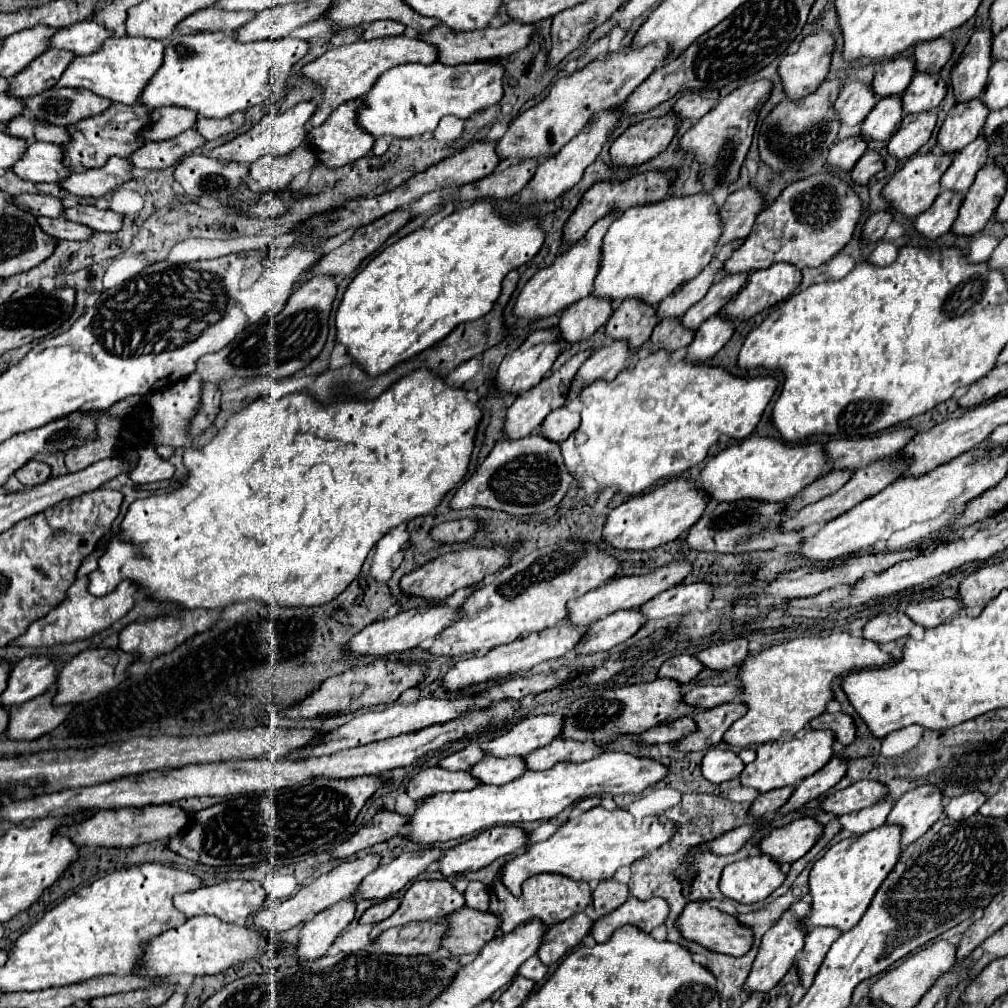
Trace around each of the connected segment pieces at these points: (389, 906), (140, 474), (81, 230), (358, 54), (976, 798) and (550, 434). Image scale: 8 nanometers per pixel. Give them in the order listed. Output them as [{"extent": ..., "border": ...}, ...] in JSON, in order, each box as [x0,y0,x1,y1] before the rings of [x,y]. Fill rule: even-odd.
[{"extent":[359,897,399,925],"border":[[[389,897],[389,899],[385,899],[385,901],[381,901],[381,903],[369,907],[369,909],[361,915],[359,923],[363,923],[363,925],[379,923],[379,921],[387,919],[389,915],[393,915],[393,911],[395,911],[397,907],[399,907],[399,897]]]},{"extent":[129,443,175,483],"border":[[[145,443],[143,447],[137,447],[137,453],[139,453],[139,461],[137,461],[135,469],[129,473],[129,479],[133,483],[163,481],[173,475],[175,467],[155,453],[153,443]]]},{"extent":[39,217,95,241],"border":[[[39,217],[41,229],[47,231],[49,235],[53,235],[55,239],[69,239],[69,241],[85,241],[89,239],[95,231],[91,227],[85,227],[81,223],[69,221],[65,217],[57,217],[57,219],[49,219],[49,217]]]},{"extent":[303,35,439,127],"border":[[[397,35],[397,37],[381,37],[381,39],[373,39],[373,41],[357,41],[357,43],[341,45],[337,49],[323,53],[319,59],[315,59],[303,67],[303,75],[317,81],[325,89],[323,101],[319,103],[319,111],[315,111],[313,119],[309,121],[311,127],[323,125],[327,121],[329,113],[333,113],[341,103],[363,97],[365,91],[369,91],[373,87],[373,83],[391,67],[397,67],[401,63],[429,65],[429,63],[437,61],[437,55],[439,55],[437,47],[419,39],[417,35],[411,35],[411,37]]]},{"extent":[945,791,987,819],"border":[[[967,791],[959,797],[953,797],[945,805],[945,815],[951,819],[965,819],[967,815],[975,815],[979,807],[987,801],[987,795],[981,791]]]},{"extent":[539,407,579,443],"border":[[[567,407],[555,409],[541,425],[539,425],[539,435],[553,441],[561,443],[565,441],[575,429],[579,427],[579,413],[569,411]]]}]

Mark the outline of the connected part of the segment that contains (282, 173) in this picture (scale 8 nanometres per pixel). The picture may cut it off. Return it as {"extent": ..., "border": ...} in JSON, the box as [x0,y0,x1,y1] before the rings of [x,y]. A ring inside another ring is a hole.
{"extent":[247,147,317,193],"border":[[[299,147],[289,155],[283,157],[271,157],[265,155],[261,159],[257,159],[251,165],[249,171],[249,179],[247,185],[251,191],[259,191],[259,193],[267,193],[267,191],[283,191],[289,187],[289,183],[303,171],[311,171],[317,165],[317,155],[313,149],[307,147]]]}

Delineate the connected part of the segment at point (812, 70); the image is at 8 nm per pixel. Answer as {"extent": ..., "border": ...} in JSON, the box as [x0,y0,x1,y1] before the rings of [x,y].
{"extent":[779,31,833,101],"border":[[[817,31],[805,37],[793,55],[785,55],[779,63],[779,79],[789,99],[799,101],[813,93],[829,73],[833,37],[827,31]]]}

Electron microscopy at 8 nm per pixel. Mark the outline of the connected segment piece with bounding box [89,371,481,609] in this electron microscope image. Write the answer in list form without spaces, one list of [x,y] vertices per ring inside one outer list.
[[[413,371],[405,379],[397,381],[375,401],[339,401],[331,405],[319,405],[305,393],[291,393],[281,399],[255,399],[249,407],[233,413],[225,427],[201,449],[185,449],[183,463],[187,467],[185,483],[169,493],[137,499],[131,503],[119,533],[109,541],[105,553],[99,559],[99,567],[89,573],[89,593],[107,595],[117,589],[117,583],[131,581],[149,599],[157,603],[177,603],[185,609],[223,609],[241,601],[255,599],[269,607],[321,607],[335,599],[345,587],[359,575],[361,565],[373,545],[387,535],[393,527],[409,523],[421,515],[431,513],[443,495],[453,489],[467,473],[467,463],[473,451],[473,439],[481,411],[465,397],[461,387],[449,387],[441,377],[425,375],[425,371]]]

